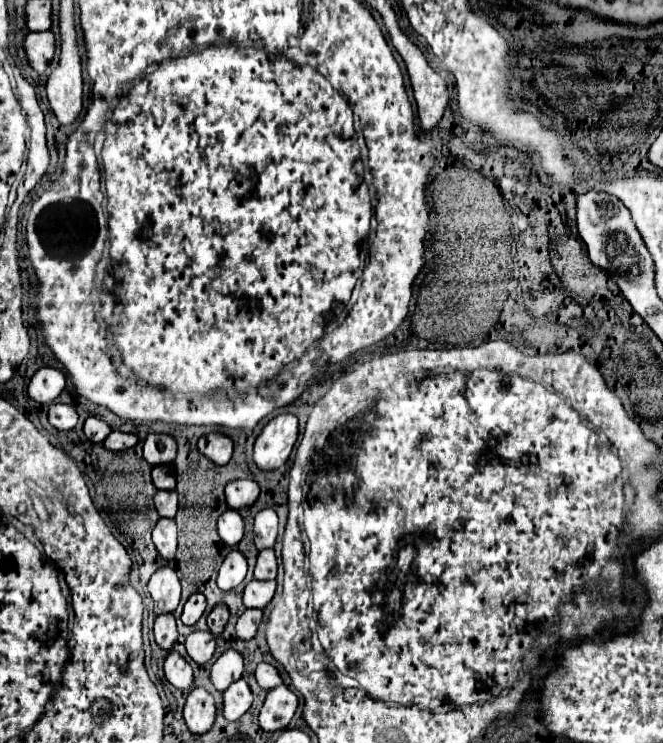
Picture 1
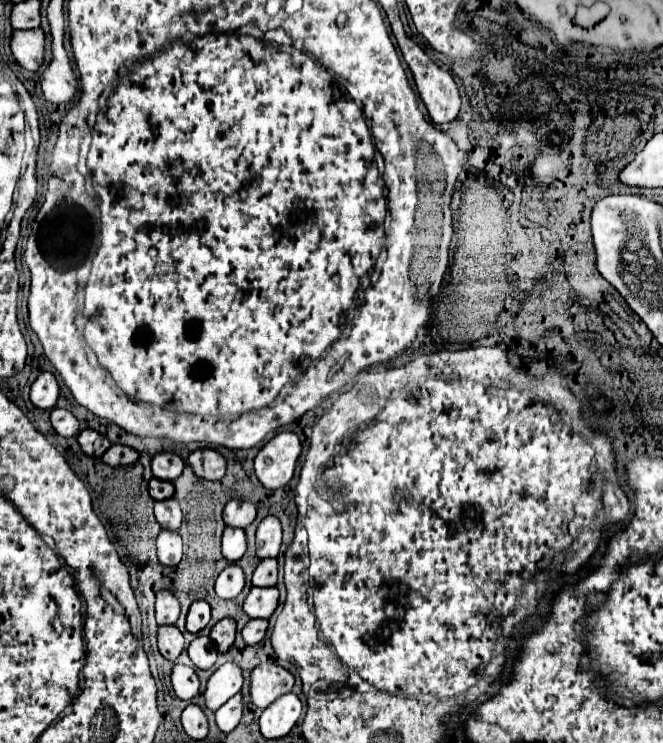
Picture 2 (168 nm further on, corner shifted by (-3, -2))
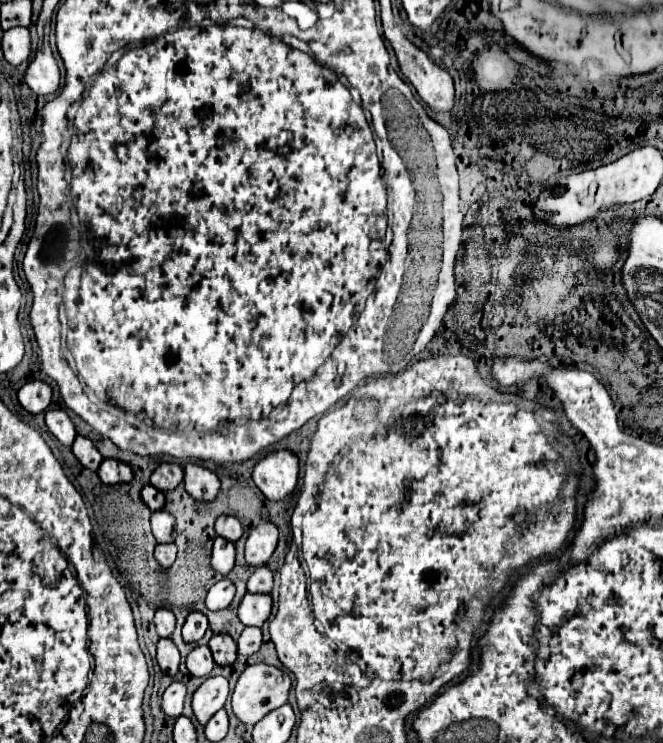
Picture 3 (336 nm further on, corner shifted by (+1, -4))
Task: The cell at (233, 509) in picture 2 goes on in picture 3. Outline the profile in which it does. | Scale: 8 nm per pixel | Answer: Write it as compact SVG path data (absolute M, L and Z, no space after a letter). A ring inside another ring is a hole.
M222 515L222 517L216 519L214 531L216 531L218 537L236 543L242 537L242 523L232 515Z

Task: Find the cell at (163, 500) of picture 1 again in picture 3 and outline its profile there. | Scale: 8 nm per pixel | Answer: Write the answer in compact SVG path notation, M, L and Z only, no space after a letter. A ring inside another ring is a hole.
M168 511L152 513L152 533L156 543L172 543L174 541L174 515Z

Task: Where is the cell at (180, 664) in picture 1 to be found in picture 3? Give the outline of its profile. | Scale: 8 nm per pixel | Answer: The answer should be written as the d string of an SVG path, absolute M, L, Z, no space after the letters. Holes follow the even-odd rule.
M174 681L160 699L160 709L166 717L170 719L178 719L182 715L182 707L184 707L184 697L186 697L186 687L180 681Z

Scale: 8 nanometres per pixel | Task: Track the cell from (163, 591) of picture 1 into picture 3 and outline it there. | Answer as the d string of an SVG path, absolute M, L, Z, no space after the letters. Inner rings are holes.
M158 609L156 617L154 617L154 623L156 623L156 631L158 631L160 637L170 637L174 627L176 627L176 617L168 609Z

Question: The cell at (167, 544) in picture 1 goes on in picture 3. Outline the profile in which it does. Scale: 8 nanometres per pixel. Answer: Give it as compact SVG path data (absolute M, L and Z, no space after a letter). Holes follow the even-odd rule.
M170 543L170 545L156 545L154 557L156 557L156 561L162 567L170 567L176 561L176 545L174 543Z

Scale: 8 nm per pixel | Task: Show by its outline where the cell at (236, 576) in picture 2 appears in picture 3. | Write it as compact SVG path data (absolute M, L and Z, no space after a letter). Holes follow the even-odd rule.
M220 579L218 583L214 583L206 595L206 607L210 611L220 611L226 609L230 605L234 597L234 583L230 579Z

